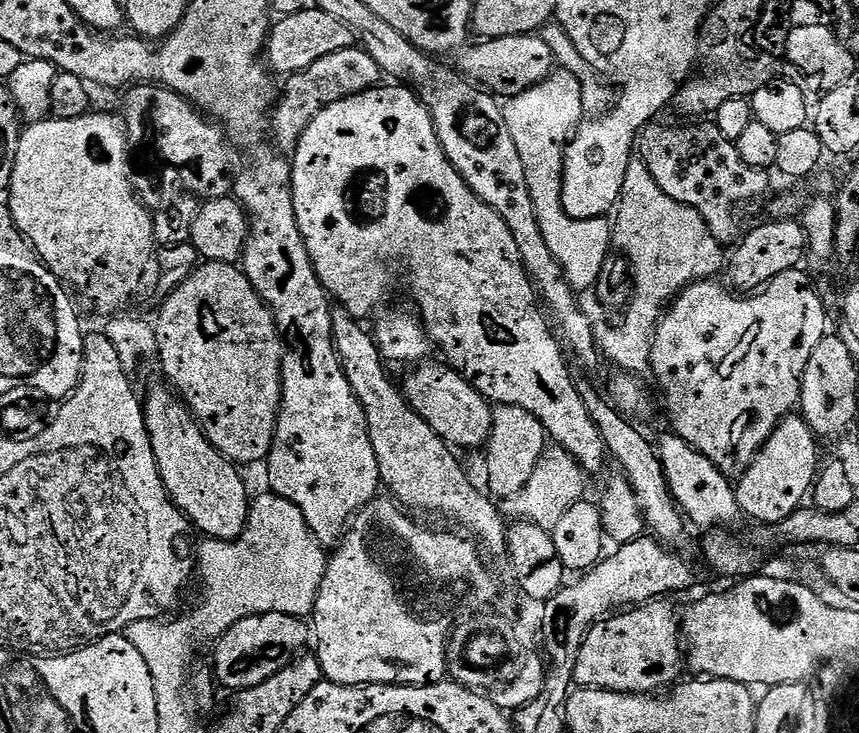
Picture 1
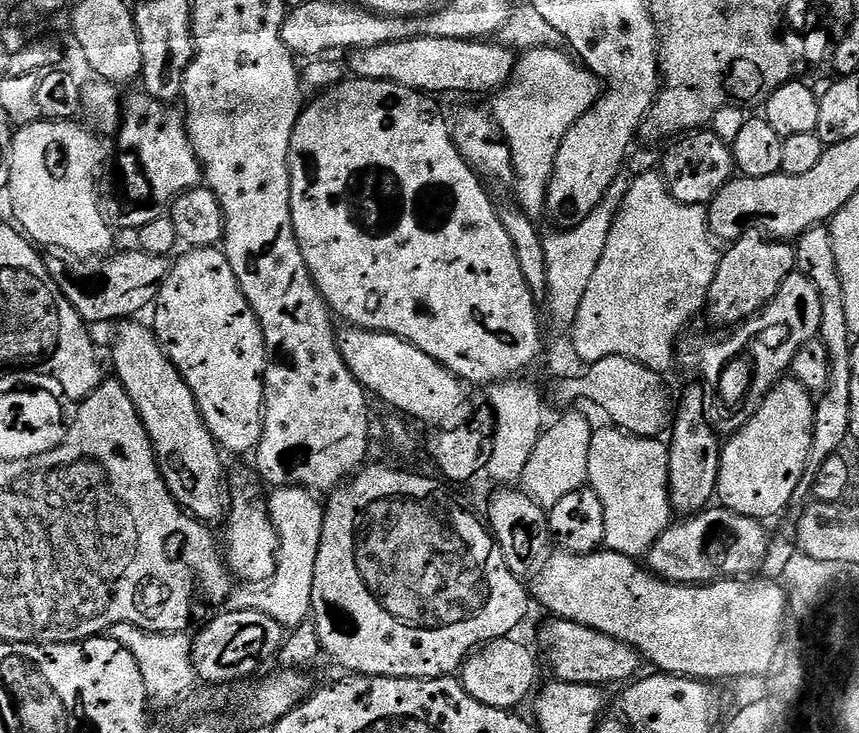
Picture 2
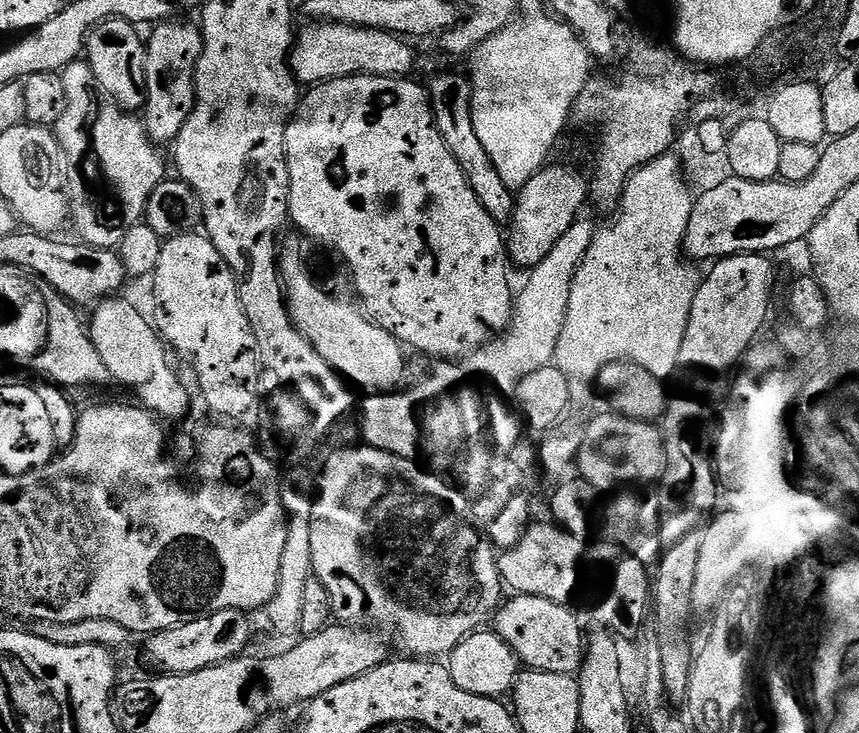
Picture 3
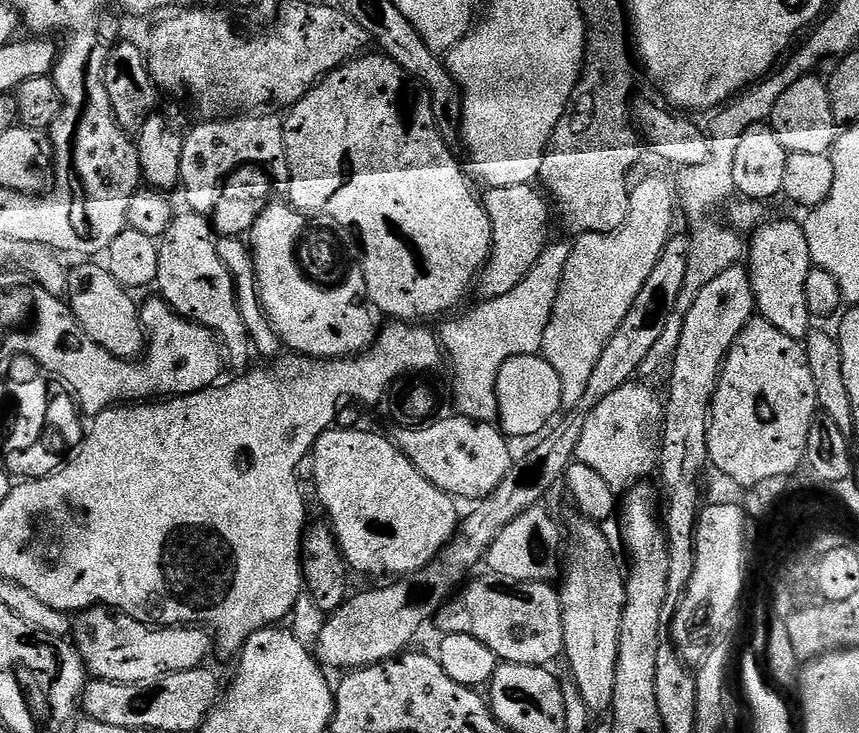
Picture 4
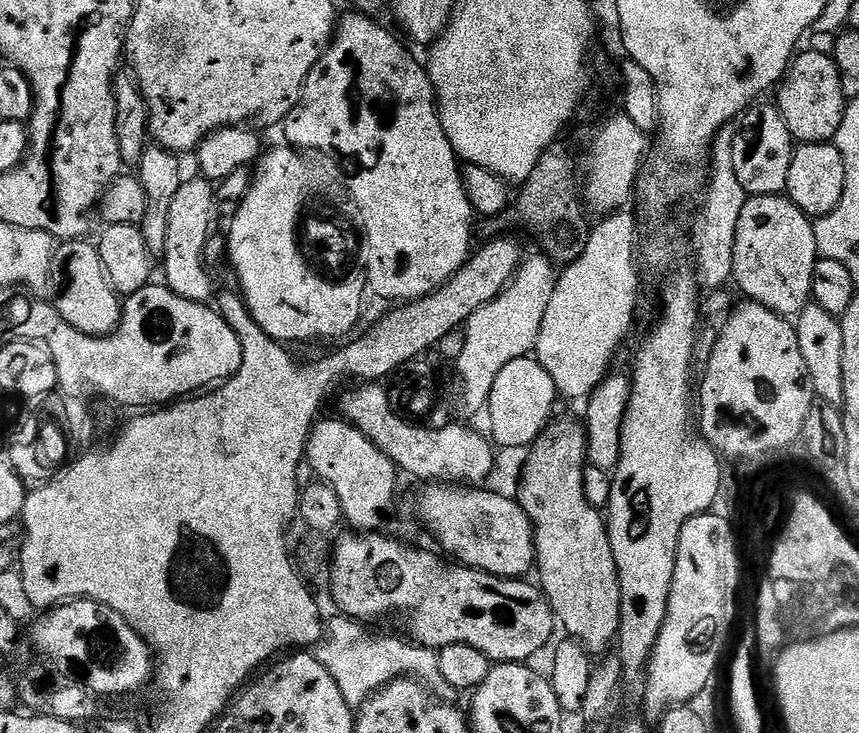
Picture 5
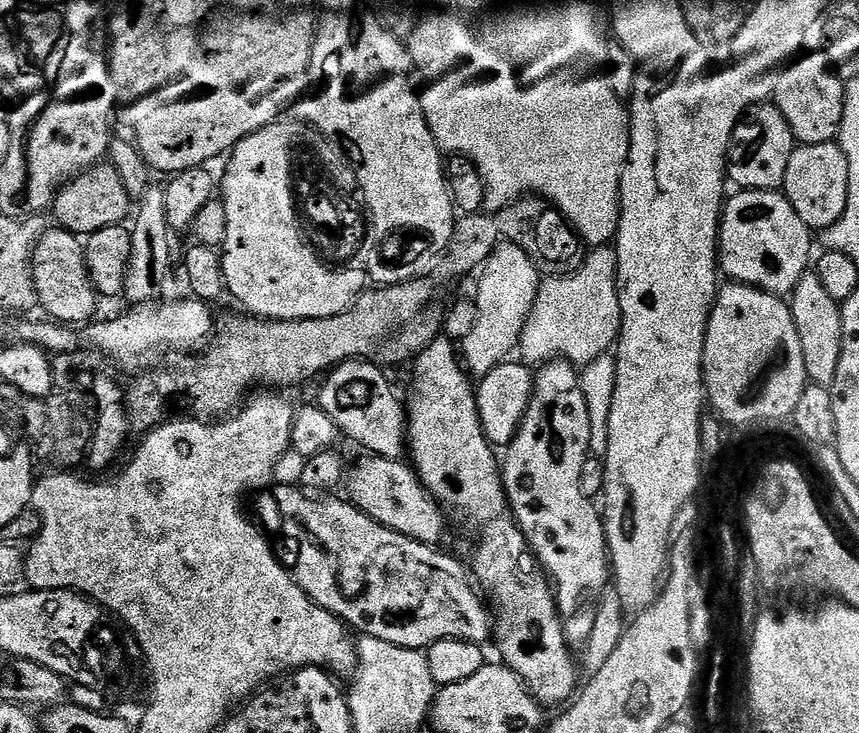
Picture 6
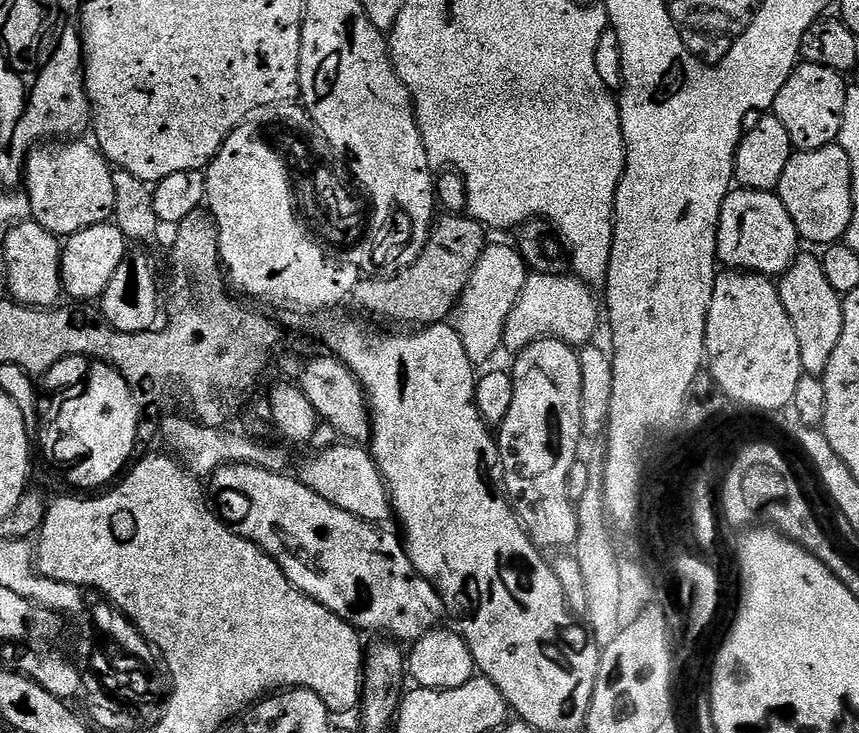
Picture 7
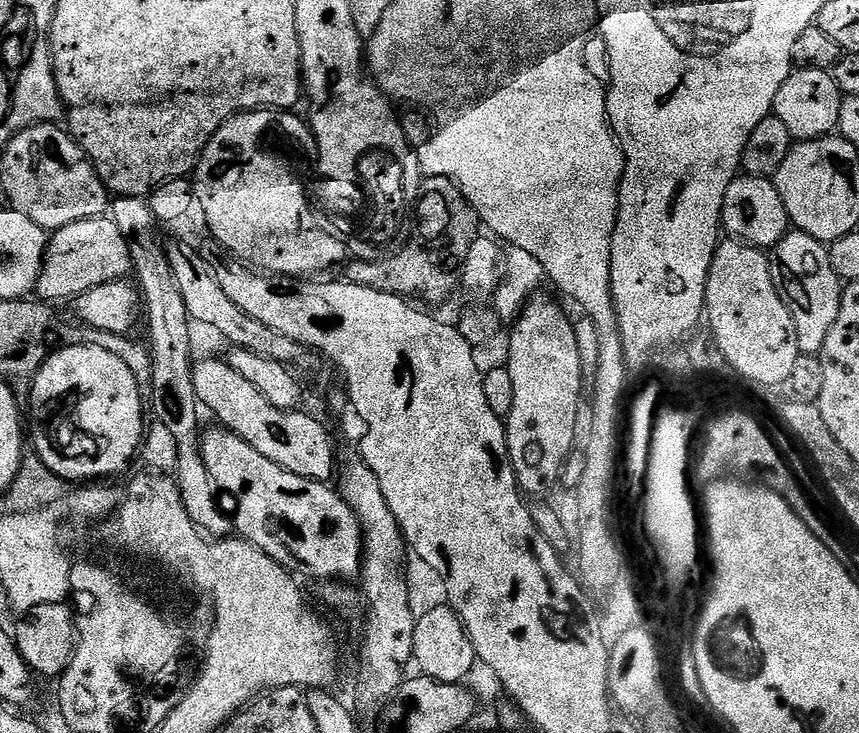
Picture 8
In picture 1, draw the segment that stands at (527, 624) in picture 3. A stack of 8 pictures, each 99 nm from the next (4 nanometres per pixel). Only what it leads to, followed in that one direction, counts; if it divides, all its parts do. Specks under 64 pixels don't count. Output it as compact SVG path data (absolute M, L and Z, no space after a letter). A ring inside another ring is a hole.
M668 598L655 599L600 619L584 634L580 653L574 666L573 678L580 688L605 688L611 692L633 694L660 694L671 689L681 679L680 667L686 664L682 648L682 620L676 617L676 608Z

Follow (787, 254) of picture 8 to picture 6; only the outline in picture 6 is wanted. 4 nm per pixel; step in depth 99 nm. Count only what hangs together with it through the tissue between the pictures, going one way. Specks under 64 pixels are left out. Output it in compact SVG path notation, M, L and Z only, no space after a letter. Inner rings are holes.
M806 274L800 279L796 289L790 293L792 321L802 342L802 358L806 362L806 374L813 384L830 386L838 370L838 358L842 350L841 305L826 290L819 275Z

